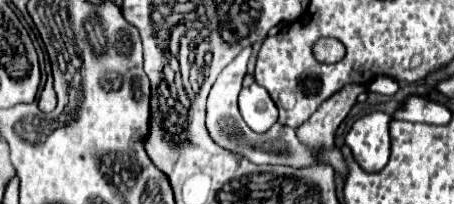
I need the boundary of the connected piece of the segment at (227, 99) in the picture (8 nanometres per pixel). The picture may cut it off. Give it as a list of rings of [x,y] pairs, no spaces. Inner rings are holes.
[[[245,48],[215,80],[215,86],[211,88],[209,94],[209,102],[207,102],[207,130],[213,138],[215,144],[219,144],[221,148],[227,148],[231,152],[237,152],[241,156],[251,158],[253,164],[291,164],[291,166],[307,166],[311,164],[311,156],[309,150],[297,140],[295,129],[275,123],[268,132],[258,134],[253,132],[241,118],[239,108],[237,108],[237,96],[241,92],[241,82],[243,76],[247,72],[247,60],[251,56],[251,48]],[[283,140],[283,144],[281,144]]]

